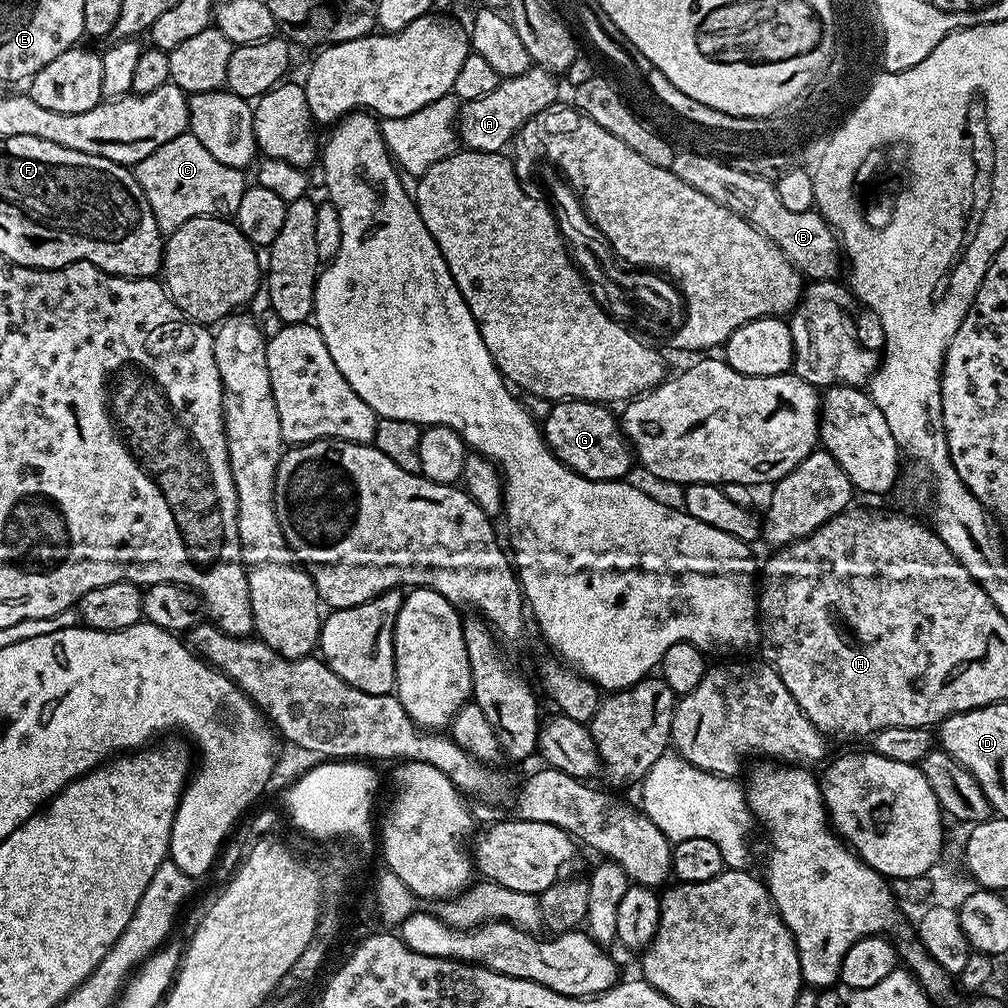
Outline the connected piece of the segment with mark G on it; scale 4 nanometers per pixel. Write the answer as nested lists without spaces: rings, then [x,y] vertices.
[[[561,400],[559,402],[553,403],[552,409],[549,412],[549,416],[542,420],[542,431],[544,434],[544,440],[548,444],[548,448],[552,453],[557,456],[564,465],[567,466],[570,470],[574,470],[578,475],[585,476],[591,480],[618,480],[623,481],[624,476],[628,471],[631,470],[632,466],[634,467],[634,453],[632,448],[628,443],[627,437],[624,436],[624,432],[621,428],[621,421],[618,419],[617,413],[613,411],[611,407],[595,404],[589,400]]]

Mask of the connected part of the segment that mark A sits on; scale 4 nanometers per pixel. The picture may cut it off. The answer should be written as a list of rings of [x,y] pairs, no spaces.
[[[530,67],[522,74],[517,76],[509,76],[501,79],[500,84],[494,90],[490,90],[490,94],[486,94],[482,98],[474,98],[467,101],[459,109],[458,117],[458,140],[465,149],[473,152],[499,152],[505,151],[504,147],[511,145],[516,139],[516,133],[530,118],[534,118],[534,114],[538,114],[542,110],[546,110],[552,104],[557,103],[560,88],[556,85],[557,77],[553,73],[548,72],[544,68]]]

